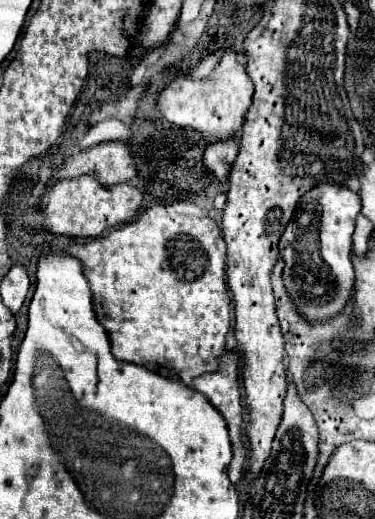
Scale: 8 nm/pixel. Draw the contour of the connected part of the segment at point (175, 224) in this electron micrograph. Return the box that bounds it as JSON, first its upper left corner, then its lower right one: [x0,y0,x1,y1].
[64,201,248,483]

